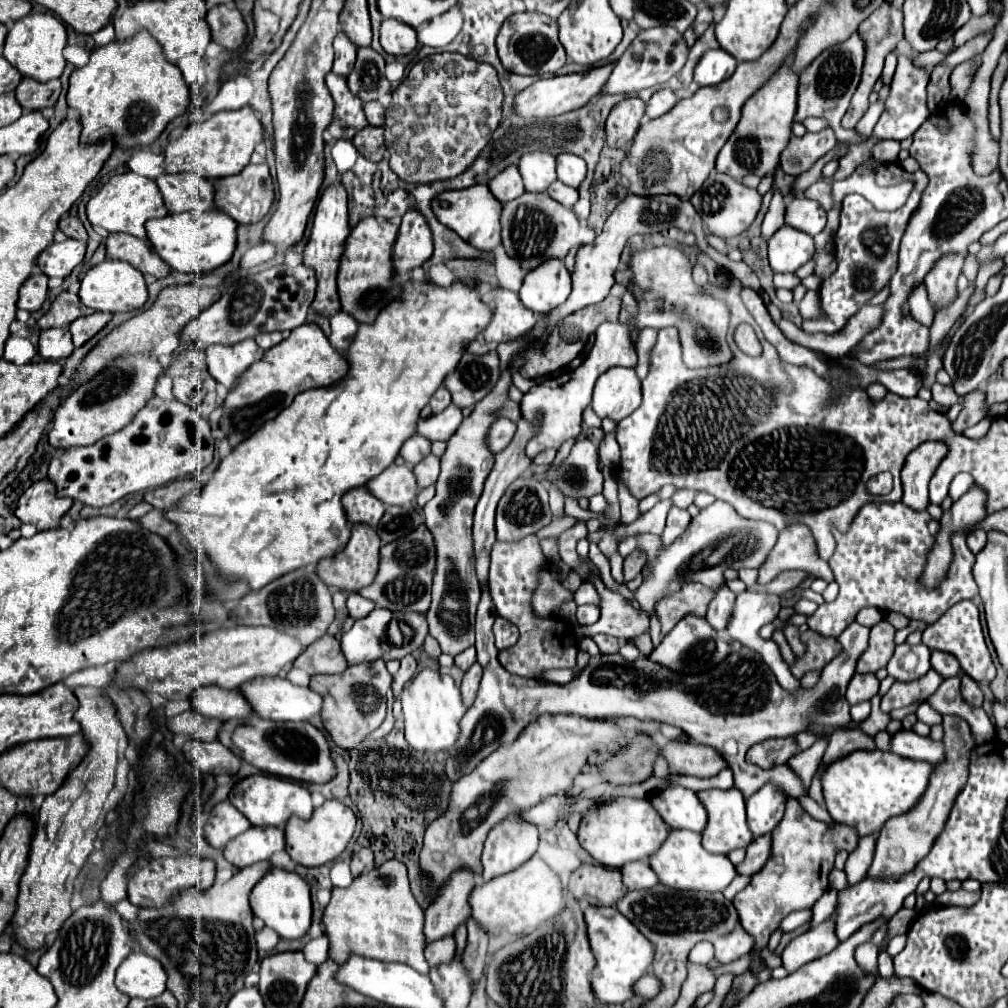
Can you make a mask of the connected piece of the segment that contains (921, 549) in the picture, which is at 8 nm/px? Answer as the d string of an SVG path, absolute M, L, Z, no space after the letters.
M871 502L859 510L847 534L837 534L837 550L829 560L835 582L839 584L839 596L835 602L821 604L815 614L807 618L807 626L823 636L839 636L865 606L875 606L881 612L901 612L911 620L933 624L953 604L975 598L977 584L971 568L975 556L967 550L967 532L951 534L953 560L947 576L937 588L923 588L921 576L927 566L927 554L931 552L937 534L941 530L939 520L933 520L927 510L917 514L903 502Z

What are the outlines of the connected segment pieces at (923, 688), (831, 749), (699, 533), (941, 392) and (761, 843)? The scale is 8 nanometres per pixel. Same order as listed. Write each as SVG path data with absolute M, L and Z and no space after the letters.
M929 670L925 676L917 678L917 682L895 682L889 692L881 700L881 710L891 712L895 708L909 706L913 702L925 702L943 682L935 670Z
M835 730L829 738L829 746L825 750L823 762L829 764L837 758L843 758L855 750L875 750L873 736L865 734L863 730Z
M715 500L711 506L703 508L699 516L691 520L687 530L669 548L661 548L659 536L641 534L641 536L629 536L627 540L619 542L617 552L624 557L631 554L635 548L641 548L649 556L647 560L653 562L651 576L645 578L643 586L635 592L639 606L645 612L651 612L657 600L677 592L685 582L701 582L705 586L717 588L725 584L723 572L727 568L735 568L735 570L761 568L769 552L773 550L775 542L777 542L775 526L769 526L769 522L753 522L753 520L741 518L733 510L733 506L729 506L727 502Z
M935 382L935 384L931 386L931 392L933 392L933 400L935 400L937 404L943 404L943 406L953 406L953 404L959 400L959 396L953 392L951 386L943 386L943 384L939 384L939 382Z
M765 834L761 838L757 838L749 848L747 848L747 856L745 862L741 862L741 866L735 866L737 874L741 876L751 876L757 870L761 870L761 866L765 864L765 860L769 858L771 852L771 834Z

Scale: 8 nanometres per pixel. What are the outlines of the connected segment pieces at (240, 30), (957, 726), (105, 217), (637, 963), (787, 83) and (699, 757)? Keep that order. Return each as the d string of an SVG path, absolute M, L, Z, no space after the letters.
M213 6L207 14L207 24L211 28L211 40L227 50L237 50L247 34L247 26L237 8Z
M943 716L943 746L945 746L945 762L937 762L937 770L933 770L933 778L929 780L929 790L925 790L925 798L905 814L905 818L891 818L885 824L885 830L881 830L877 838L877 850L873 864L867 872L869 878L901 878L903 874L911 872L921 858L925 858L937 840L937 834L945 828L945 822L949 818L949 810L953 808L953 802L957 794L963 790L967 782L967 766L969 766L969 754L973 750L975 738L969 730L969 724L963 718L955 716Z
M125 172L113 176L89 202L87 202L87 218L93 226L103 226L107 232L125 232L133 234L137 238L147 238L145 234L145 222L151 218L161 218L167 214L167 208L163 204L163 196L153 180Z
M585 908L587 938L595 956L595 968L591 974L593 992L603 1004L621 1004L633 998L633 984L651 970L653 944L617 910L617 908Z
M789 62L777 70L769 78L765 86L761 86L743 106L743 116L735 128L735 132L729 136L725 146L721 148L717 156L717 172L729 174L731 178L741 180L747 174L757 174L759 178L765 178L767 174L773 174L779 164L779 154L787 146L791 138L791 124L795 116L795 104L797 104L797 84L799 74L795 74L789 68Z
M667 742L663 748L663 758L669 764L671 772L695 778L711 778L727 768L725 758L721 758L717 750L695 742Z

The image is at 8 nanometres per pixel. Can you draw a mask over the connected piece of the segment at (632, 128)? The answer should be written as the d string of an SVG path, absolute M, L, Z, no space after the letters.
M625 98L613 106L607 118L607 144L611 148L627 148L639 128L639 120L645 112L645 102L641 98Z

